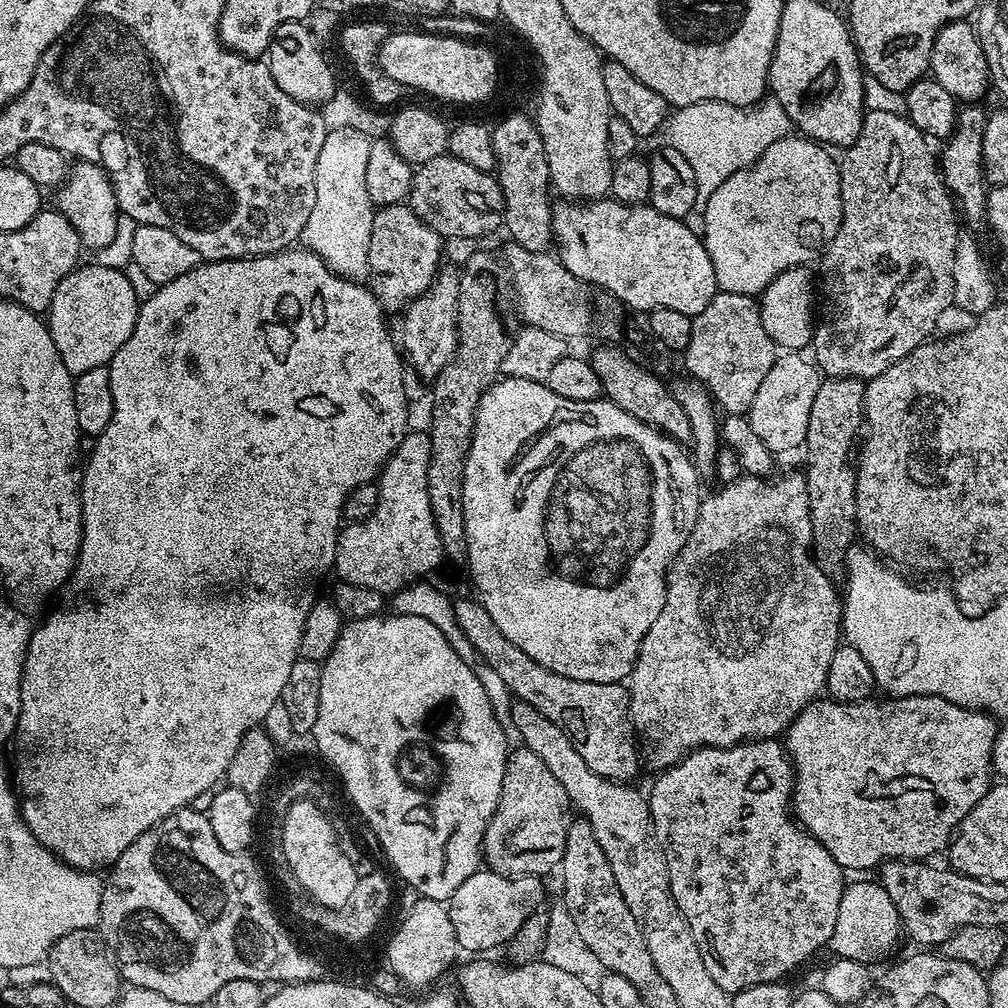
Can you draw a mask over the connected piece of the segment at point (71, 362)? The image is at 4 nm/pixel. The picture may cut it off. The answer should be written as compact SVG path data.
M84 262L66 274L62 282L58 282L58 290L54 290L52 304L46 313L48 329L54 338L54 346L58 346L58 354L62 354L62 362L66 362L66 370L70 370L75 377L86 370L108 365L114 354L122 350L122 342L134 334L134 322L140 313L141 303L134 294L134 286L130 286L130 278L126 278L121 269L112 269L97 262Z

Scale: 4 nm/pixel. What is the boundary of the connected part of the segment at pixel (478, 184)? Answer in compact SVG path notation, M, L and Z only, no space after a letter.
M445 154L438 158L430 158L430 162L419 165L412 173L412 189L407 203L442 238L457 236L460 240L468 240L471 236L484 236L487 232L498 229L504 223L504 195L502 186L492 172L478 170L478 166L470 166L470 162L462 162L462 158Z

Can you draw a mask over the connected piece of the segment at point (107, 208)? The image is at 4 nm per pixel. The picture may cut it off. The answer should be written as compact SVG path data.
M76 162L71 165L63 183L55 189L55 211L60 212L78 230L80 243L85 249L99 250L114 238L116 229L122 224L122 216L116 205L112 179L99 164Z

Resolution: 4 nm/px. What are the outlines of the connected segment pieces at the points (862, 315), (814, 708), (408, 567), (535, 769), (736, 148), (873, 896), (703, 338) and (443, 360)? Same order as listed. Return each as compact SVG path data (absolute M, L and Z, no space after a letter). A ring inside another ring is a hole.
M882 110L865 111L862 130L858 134L858 138L848 148L843 149L842 155L839 157L840 193L842 194L842 214L844 216L840 220L834 238L824 249L822 259L818 264L818 267L820 267L818 284L819 287L820 284L824 287L824 296L822 292L822 303L818 308L818 319L814 324L810 345L814 363L825 377L841 376L842 378L854 378L865 382L874 379L890 366L894 366L894 362L906 358L918 345L925 343L935 333L932 331L935 330L936 323L943 318L944 311L948 307L950 309L953 307L954 254L956 253L958 239L958 227L956 228L958 209L948 187L944 185L944 178L938 167L937 157L935 155L932 157L932 148L928 144L931 144L929 137L920 132L918 126L910 123L907 115L885 114Z
M893 696L876 700L869 698L859 700L857 704L844 704L840 700L831 698L817 698L807 704L799 712L786 729L786 747L788 757L796 774L796 786L792 789L792 810L795 819L808 831L811 836L818 838L826 850L830 850L830 858L838 862L838 866L845 870L851 868L879 869L885 860L918 860L927 861L928 856L935 852L943 853L947 849L956 827L982 802L982 798L994 783L992 770L992 751L998 731L998 724L989 713L981 712L979 708L963 708L946 698L937 696Z
M409 431L380 471L380 493L374 514L341 527L336 537L334 565L335 575L341 581L391 594L402 590L407 584L423 581L427 572L445 563L442 538L438 538L438 526L434 524L430 494L426 490L431 445L427 431Z
M513 747L508 753L498 806L486 826L483 863L503 876L547 877L547 872L559 869L566 850L566 830L570 830L573 819L574 805L546 762L534 750Z
M765 98L751 108L739 108L717 100L703 100L685 108L675 109L666 124L667 143L690 162L694 182L698 182L697 205L703 206L710 194L738 170L748 168L774 142L789 135L790 121L786 110L774 98Z
M860 880L847 883L844 887L840 906L838 906L838 921L831 942L828 945L829 951L835 957L848 961L862 961L871 963L872 960L888 953L902 938L903 928L898 918L898 910L877 881Z
M717 291L710 306L692 317L690 346L686 346L682 360L688 367L687 375L700 381L727 415L742 416L750 410L754 394L758 394L762 378L770 374L777 355L776 343L762 326L759 303L746 294Z
M448 266L441 267L440 271L436 274L436 281L432 283L417 300L413 300L407 308L403 309L402 317L404 316L404 344L402 340L402 352L406 357L407 363L410 365L411 371L412 368L421 376L425 382L431 382L435 380L436 376L445 368L449 362L454 358L456 353L456 347L458 346L458 286L460 285L460 274L459 271L454 267L448 268Z

